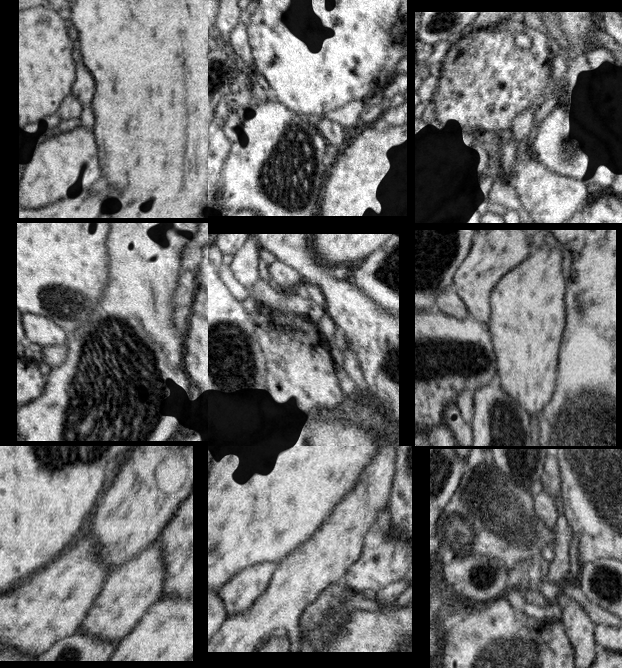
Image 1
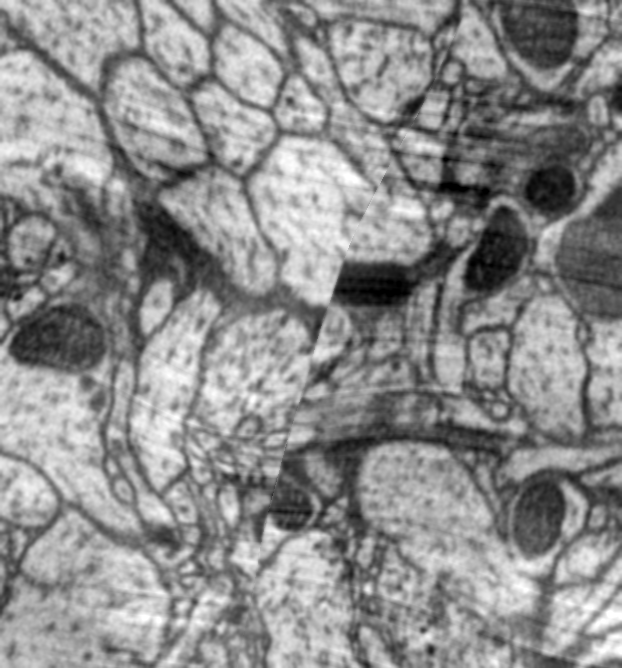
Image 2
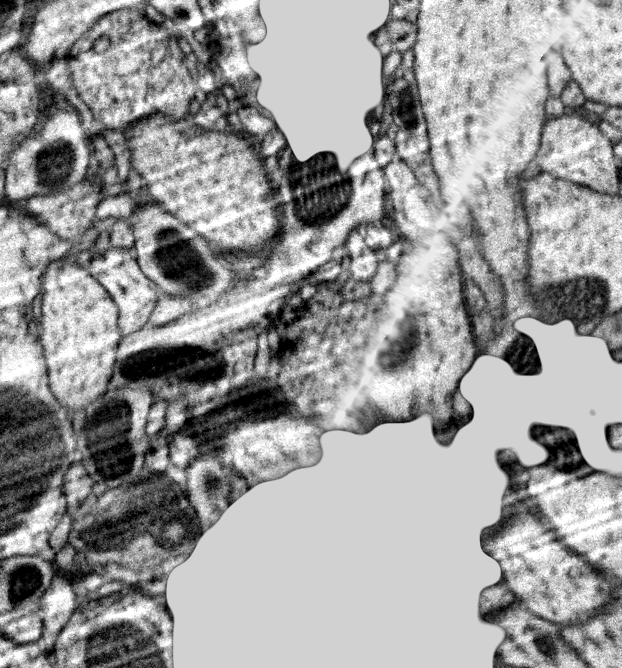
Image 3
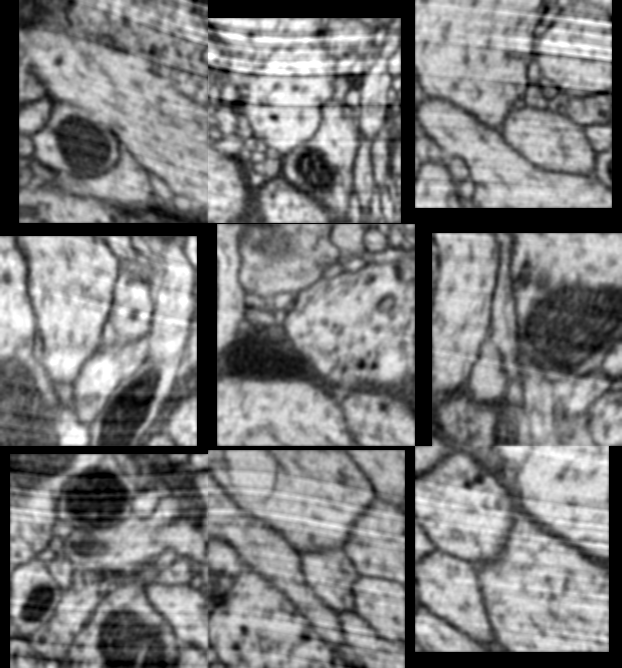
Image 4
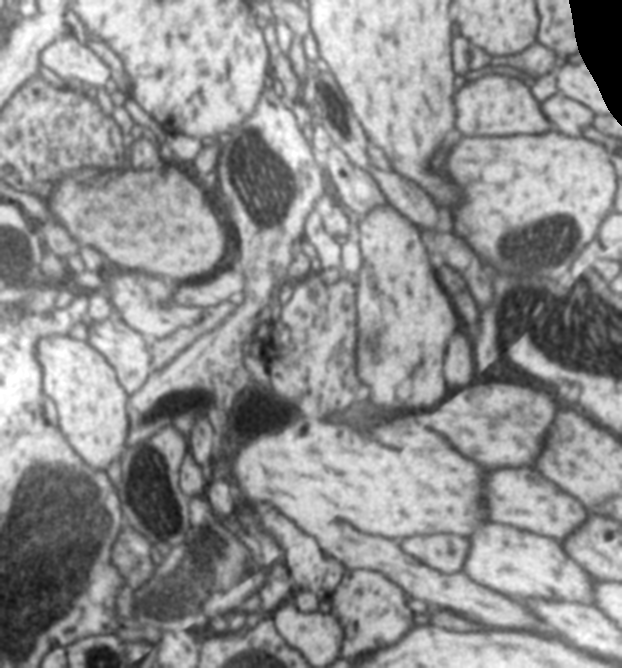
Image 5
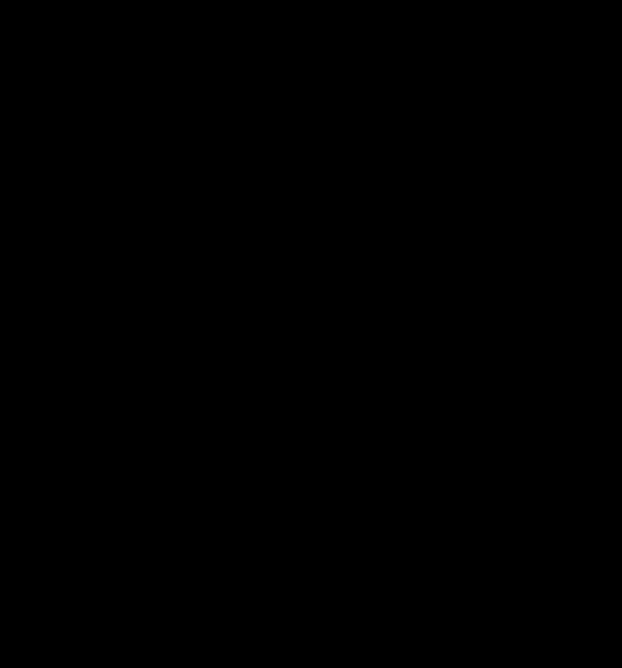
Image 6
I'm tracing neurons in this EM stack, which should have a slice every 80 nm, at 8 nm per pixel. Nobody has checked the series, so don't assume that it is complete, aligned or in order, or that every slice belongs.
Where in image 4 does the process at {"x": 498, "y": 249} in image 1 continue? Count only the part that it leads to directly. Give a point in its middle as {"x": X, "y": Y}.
{"x": 130, "y": 318}

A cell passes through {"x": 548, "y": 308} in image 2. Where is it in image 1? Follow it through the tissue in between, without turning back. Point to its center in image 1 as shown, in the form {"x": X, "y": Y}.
{"x": 526, "y": 321}

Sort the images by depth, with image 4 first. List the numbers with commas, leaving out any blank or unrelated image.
4, 2, 5, 3, 1

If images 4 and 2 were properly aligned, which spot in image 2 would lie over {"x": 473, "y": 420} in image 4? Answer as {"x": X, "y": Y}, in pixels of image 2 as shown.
{"x": 169, "y": 271}

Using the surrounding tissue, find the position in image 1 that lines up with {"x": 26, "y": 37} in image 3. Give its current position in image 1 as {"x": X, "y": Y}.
{"x": 599, "y": 31}

